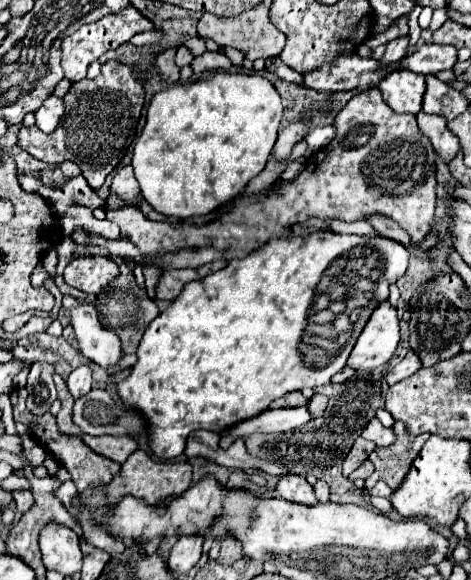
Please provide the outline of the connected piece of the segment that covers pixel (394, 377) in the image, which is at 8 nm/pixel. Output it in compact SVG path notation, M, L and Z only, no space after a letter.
M410 350L410 352L406 354L406 358L404 358L402 362L398 362L398 364L386 374L386 382L388 382L388 384L396 384L396 382L412 376L420 366L422 366L422 364L418 362L418 356Z

